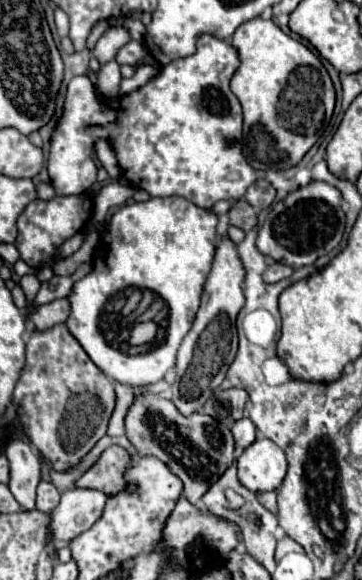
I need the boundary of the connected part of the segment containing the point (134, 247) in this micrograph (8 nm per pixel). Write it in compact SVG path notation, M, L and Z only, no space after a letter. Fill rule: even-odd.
M153 197L145 203L123 205L111 217L107 231L97 247L93 271L73 285L73 291L69 295L71 317L67 319L67 327L69 327L71 335L81 343L81 347L87 351L91 361L109 379L123 383L123 385L131 385L131 387L145 387L145 385L161 381L169 373L169 369L175 365L177 349L179 349L183 337L191 329L195 313L199 309L203 283L211 271L211 263L213 263L213 255L215 255L213 241L217 235L215 229L217 229L217 215L207 209L199 209L197 205L193 205L191 201L187 201L183 197L165 197L165 199ZM129 287L149 289L165 301L167 323L165 323L165 333L161 331L161 335L159 335L163 339L153 341L143 347L133 347L133 345L129 345L129 341L119 339L119 323L117 323L119 309L113 309L113 305L109 305L109 303L119 291L129 289Z

